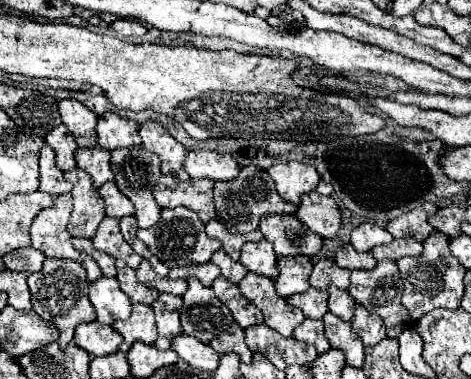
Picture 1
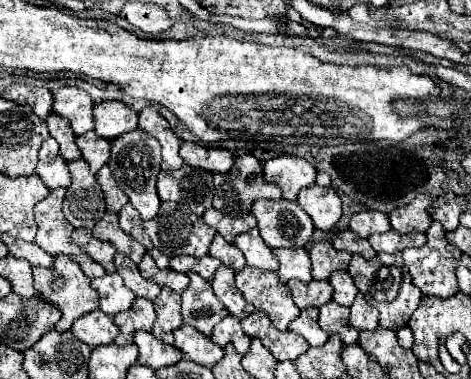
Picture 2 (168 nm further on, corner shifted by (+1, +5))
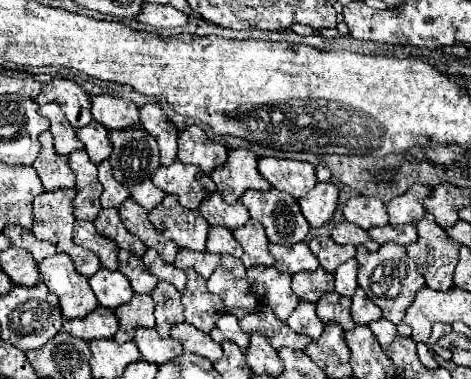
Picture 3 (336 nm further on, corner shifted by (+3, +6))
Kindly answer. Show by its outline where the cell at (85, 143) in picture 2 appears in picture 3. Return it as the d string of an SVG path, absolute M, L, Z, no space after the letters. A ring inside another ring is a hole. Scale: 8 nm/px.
M93 120L91 124L77 130L77 138L83 142L91 162L99 164L99 162L109 158L111 144L109 144L109 132L105 130L105 126L101 126Z

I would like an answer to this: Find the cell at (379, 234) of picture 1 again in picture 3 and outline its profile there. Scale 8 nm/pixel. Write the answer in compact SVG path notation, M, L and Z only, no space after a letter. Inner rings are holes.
M355 196L345 202L343 216L357 224L363 230L369 230L373 226L385 226L389 222L387 218L387 206L385 202L373 198L373 196Z

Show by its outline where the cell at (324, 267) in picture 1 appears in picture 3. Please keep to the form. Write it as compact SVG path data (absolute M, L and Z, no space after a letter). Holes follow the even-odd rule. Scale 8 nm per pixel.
M331 236L311 238L309 248L317 256L317 260L321 262L321 268L325 268L327 272L335 272L337 266L355 258L355 246L353 244L339 246Z

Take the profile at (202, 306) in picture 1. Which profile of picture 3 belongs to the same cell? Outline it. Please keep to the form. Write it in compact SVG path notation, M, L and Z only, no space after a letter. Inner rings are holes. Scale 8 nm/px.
M193 268L187 270L187 288L181 294L181 300L185 308L185 320L203 332L211 332L221 314L225 314L221 298L207 290L205 280Z

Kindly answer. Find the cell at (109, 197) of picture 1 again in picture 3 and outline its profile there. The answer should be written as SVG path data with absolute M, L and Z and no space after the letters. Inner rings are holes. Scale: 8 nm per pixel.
M109 160L99 164L99 182L103 184L103 194L101 194L103 208L119 208L121 202L129 196L129 190L115 180Z

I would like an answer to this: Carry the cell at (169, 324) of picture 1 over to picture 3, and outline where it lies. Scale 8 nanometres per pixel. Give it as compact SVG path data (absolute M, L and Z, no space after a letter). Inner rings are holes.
M159 282L157 288L151 292L151 298L155 300L155 318L157 318L155 330L159 332L161 338L167 338L173 324L185 322L181 294L173 284Z

